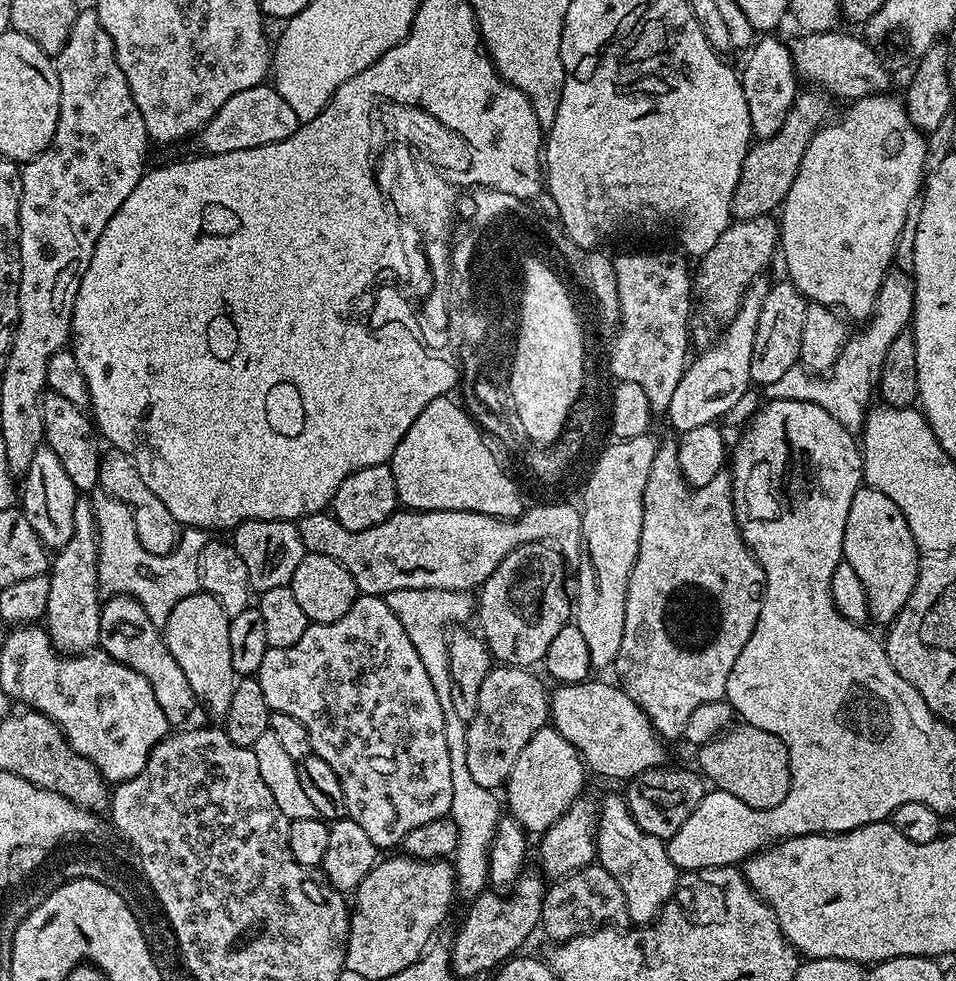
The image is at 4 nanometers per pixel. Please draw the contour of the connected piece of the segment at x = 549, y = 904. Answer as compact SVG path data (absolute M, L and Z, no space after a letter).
M599 862L588 864L547 885L542 902L540 928L552 942L563 942L582 936L585 932L601 926L616 926L621 923L619 920L628 920L622 886L614 882L612 875Z

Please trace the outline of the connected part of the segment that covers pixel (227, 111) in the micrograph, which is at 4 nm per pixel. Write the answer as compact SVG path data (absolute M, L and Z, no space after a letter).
M271 83L250 86L250 90L238 90L234 98L226 101L226 106L210 118L210 122L198 133L198 141L205 153L226 154L234 150L250 150L254 146L266 146L270 142L282 142L282 138L290 138L294 130L300 128L302 121L299 112L286 103L286 98L278 94Z

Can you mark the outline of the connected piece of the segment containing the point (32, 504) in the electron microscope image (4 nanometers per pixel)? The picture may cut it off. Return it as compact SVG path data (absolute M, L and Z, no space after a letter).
M46 446L40 448L30 461L28 475L22 480L22 507L45 548L59 550L66 546L66 542L70 542L70 534L74 532L74 506L77 499L74 482L70 482L66 470L62 470L62 462L54 455L54 450Z

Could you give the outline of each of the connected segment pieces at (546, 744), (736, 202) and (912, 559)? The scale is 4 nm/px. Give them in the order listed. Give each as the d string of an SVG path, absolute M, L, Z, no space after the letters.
M546 726L542 730L538 730L538 734L534 734L534 738L530 738L530 742L526 742L525 748L522 750L522 754L518 754L518 762L514 762L514 770L510 770L510 778L508 779L506 785L506 793L508 792L508 804L506 800L506 808L510 811L511 819L517 820L524 828L524 831L529 834L543 834L548 828L554 826L556 822L564 814L576 800L580 799L582 793L585 791L584 788L584 776L586 777L586 765L583 760L581 760L578 750L574 750L574 746L570 746L570 742L566 742L566 738L562 738L562 734L558 734L558 730L551 726Z
M801 91L797 95L778 134L765 136L749 147L742 162L742 170L738 174L738 186L734 186L730 202L733 220L772 216L783 205L786 194L790 194L790 186L794 186L794 178L798 174L802 154L806 154L806 146L810 146L810 138L819 128L829 123L833 115L833 101L823 91L808 91L812 92Z
M862 486L850 502L850 514L846 514L843 563L854 566L854 574L866 590L868 614L881 626L891 624L893 618L906 606L906 598L914 590L918 578L922 553L914 542L914 534L906 526L906 518L886 494Z

